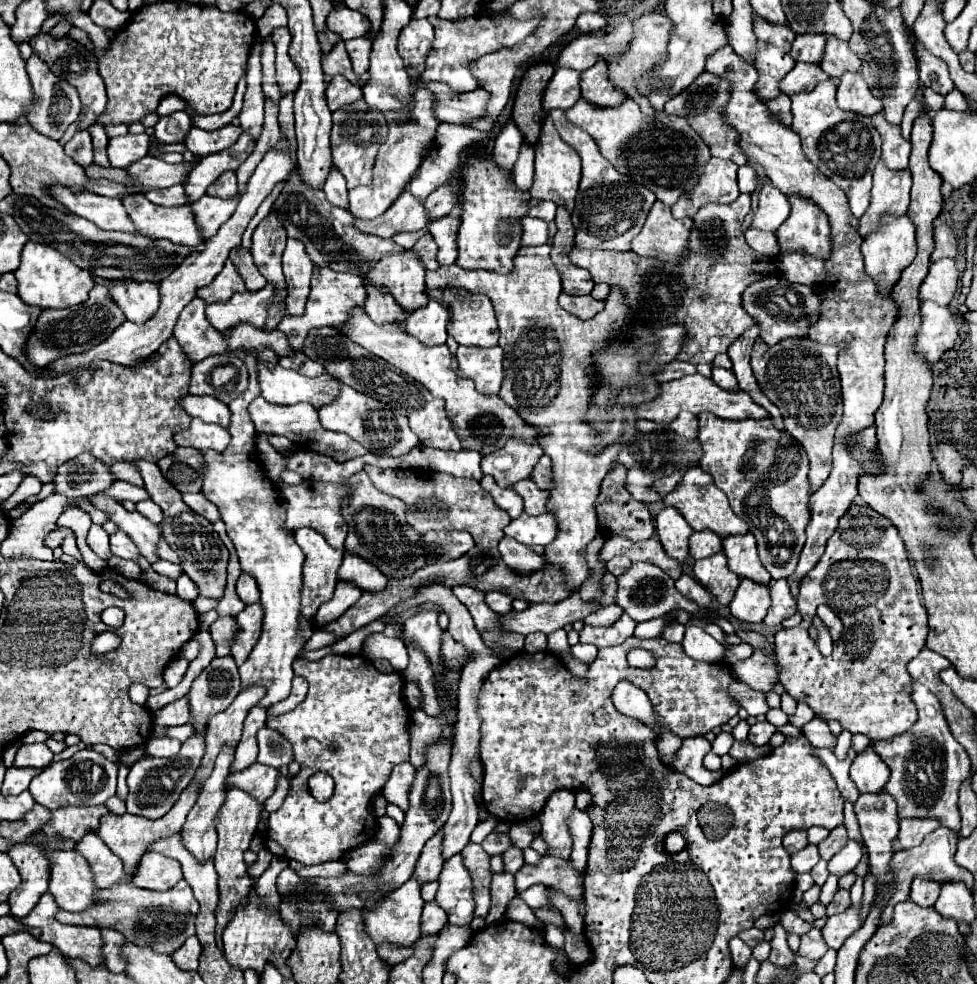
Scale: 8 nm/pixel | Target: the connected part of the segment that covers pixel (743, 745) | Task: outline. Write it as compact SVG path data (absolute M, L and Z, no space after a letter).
M735 741L729 755L733 759L737 759L739 763L743 761L753 761L753 759L759 759L759 757L765 757L771 753L771 747L765 745L765 747L757 747L757 745L751 745L749 741Z

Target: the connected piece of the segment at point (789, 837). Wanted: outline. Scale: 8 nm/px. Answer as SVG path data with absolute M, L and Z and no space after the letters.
M789 831L785 837L783 837L783 847L787 853L795 853L803 847L807 847L807 833L805 831Z

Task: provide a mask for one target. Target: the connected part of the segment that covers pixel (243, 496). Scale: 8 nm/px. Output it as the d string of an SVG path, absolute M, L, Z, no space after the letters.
M233 353L239 357L249 371L249 387L237 399L229 403L231 409L231 443L223 453L205 451L205 481L203 495L211 499L221 519L227 527L227 535L233 541L241 569L255 577L261 591L261 605L265 609L263 633L247 661L239 667L241 671L241 689L247 685L263 685L267 689L265 697L259 701L263 709L287 699L291 691L293 669L291 663L303 649L303 641L295 639L299 633L299 617L301 617L301 569L305 555L301 547L283 531L285 521L285 499L279 495L275 485L259 467L257 451L255 451L255 427L247 413L247 405L259 397L259 379L255 377L257 357L247 357L247 353Z

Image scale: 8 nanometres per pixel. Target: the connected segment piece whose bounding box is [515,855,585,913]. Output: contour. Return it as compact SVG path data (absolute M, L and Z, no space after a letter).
M543 855L537 865L523 865L515 873L515 889L521 893L521 889L529 889L535 883L547 883L569 897L577 899L581 903L581 913L585 913L583 905L583 889L579 887L581 875L573 869L571 861L563 861L557 857Z

